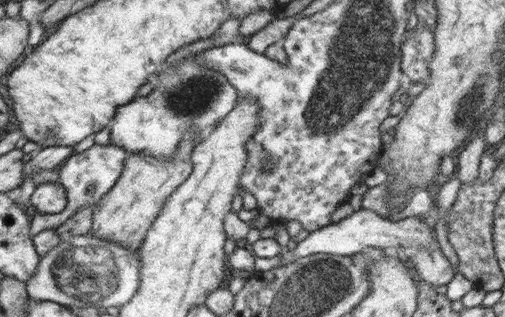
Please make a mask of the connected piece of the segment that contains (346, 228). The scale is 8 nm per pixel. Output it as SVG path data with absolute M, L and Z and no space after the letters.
M359 209L337 223L331 223L326 227L319 227L319 229L311 231L304 240L297 243L295 249L291 251L284 249L281 255L281 267L286 267L299 258L321 254L321 252L335 256L352 256L367 247L379 247L388 249L390 252L395 252L398 247L403 247L412 252L419 247L435 245L435 240L435 231L429 228L420 216L406 217L394 222L375 211Z

